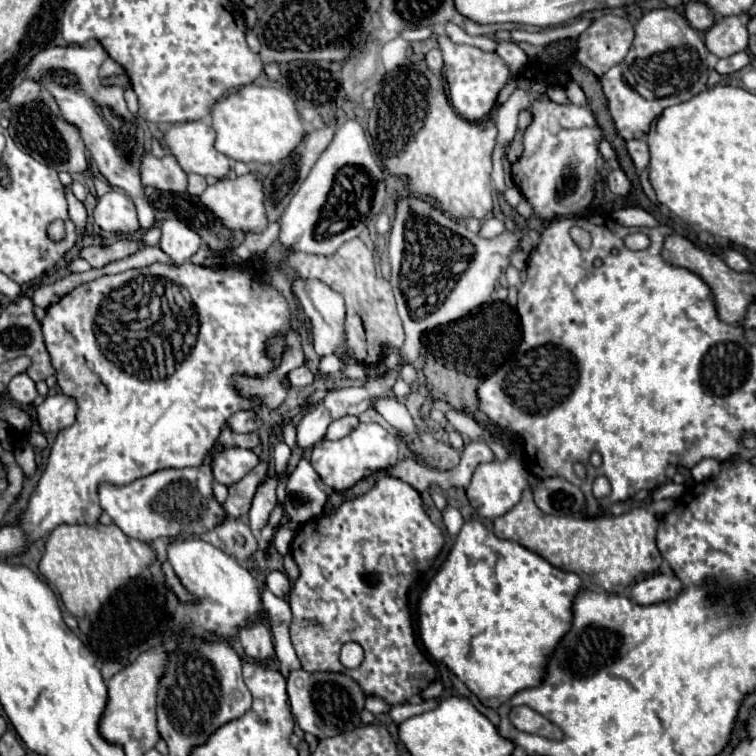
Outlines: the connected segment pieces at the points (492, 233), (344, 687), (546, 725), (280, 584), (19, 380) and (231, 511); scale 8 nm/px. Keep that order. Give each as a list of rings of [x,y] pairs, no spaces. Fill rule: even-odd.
[[[489,218],[489,220],[483,220],[481,230],[479,230],[479,236],[483,236],[483,238],[495,238],[495,236],[499,236],[503,230],[505,230],[505,226],[503,226],[501,220]]]
[[[293,670],[287,678],[287,694],[291,712],[303,732],[311,732],[317,738],[329,738],[361,726],[359,716],[365,706],[363,690],[347,674],[331,674],[331,672],[309,674],[305,670]]]
[[[529,706],[511,708],[509,720],[521,732],[537,734],[537,736],[543,736],[543,738],[549,738],[549,740],[561,740],[563,738],[563,732],[555,724],[551,724],[547,718],[543,718],[541,714],[537,714]]]
[[[271,572],[269,576],[267,576],[267,588],[277,596],[277,598],[287,598],[289,596],[289,590],[291,590],[291,582],[289,582],[289,578],[287,578],[287,574],[285,572]]]
[[[19,374],[19,376],[15,376],[15,378],[9,382],[7,392],[9,392],[9,396],[11,396],[15,402],[19,402],[21,406],[33,404],[33,400],[37,398],[35,382],[33,382],[27,374]]]
[[[259,462],[259,466],[255,466],[243,480],[239,480],[227,488],[229,496],[223,504],[227,516],[239,518],[239,516],[245,516],[249,512],[253,494],[265,476],[267,476],[267,462]]]

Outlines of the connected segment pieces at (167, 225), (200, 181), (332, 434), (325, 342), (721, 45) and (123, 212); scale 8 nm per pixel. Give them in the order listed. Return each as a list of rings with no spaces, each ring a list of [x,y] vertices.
[[[169,218],[161,222],[161,250],[167,252],[173,260],[173,264],[187,262],[201,246],[201,236],[193,232],[185,222],[177,218]]]
[[[189,174],[189,186],[187,186],[187,192],[193,194],[193,196],[201,196],[207,188],[207,182],[203,176],[199,174]]]
[[[343,416],[343,418],[335,420],[335,422],[329,426],[325,438],[327,438],[327,440],[339,440],[339,438],[347,436],[351,430],[355,430],[357,426],[359,426],[357,416]]]
[[[295,278],[293,282],[293,292],[297,294],[297,300],[299,304],[303,306],[305,314],[309,316],[311,324],[313,324],[313,346],[315,346],[315,352],[319,356],[325,356],[325,354],[335,354],[339,356],[345,364],[353,362],[349,358],[345,358],[345,332],[343,332],[343,322],[345,322],[345,306],[343,306],[343,298],[333,292],[329,286],[325,286],[323,282],[319,280],[299,280]]]
[[[747,14],[739,16],[727,16],[715,22],[707,34],[705,34],[705,46],[717,56],[717,58],[727,58],[735,52],[747,50],[749,34],[747,34]]]
[[[111,190],[97,200],[93,220],[101,230],[107,232],[133,234],[135,230],[139,230],[135,206],[121,190]]]

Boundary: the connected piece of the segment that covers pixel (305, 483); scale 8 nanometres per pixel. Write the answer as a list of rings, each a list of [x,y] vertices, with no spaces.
[[[303,458],[287,482],[285,512],[293,522],[307,522],[323,514],[325,502],[333,490],[329,488],[327,492],[319,482],[319,474],[313,470],[309,460]]]

